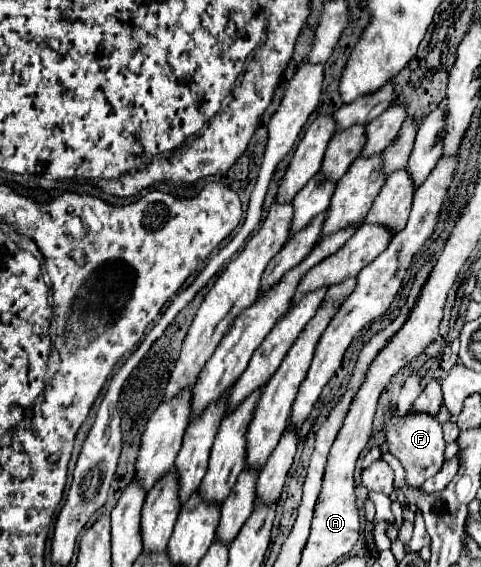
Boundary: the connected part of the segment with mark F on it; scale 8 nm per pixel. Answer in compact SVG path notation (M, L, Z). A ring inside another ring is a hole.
M396 410L388 412L384 416L384 434L386 434L386 444L388 452L396 456L404 470L406 470L406 482L408 486L418 486L426 482L430 476L438 474L442 464L444 464L444 448L446 442L442 438L442 426L436 420L436 416L422 414L422 412L408 412L400 416Z

